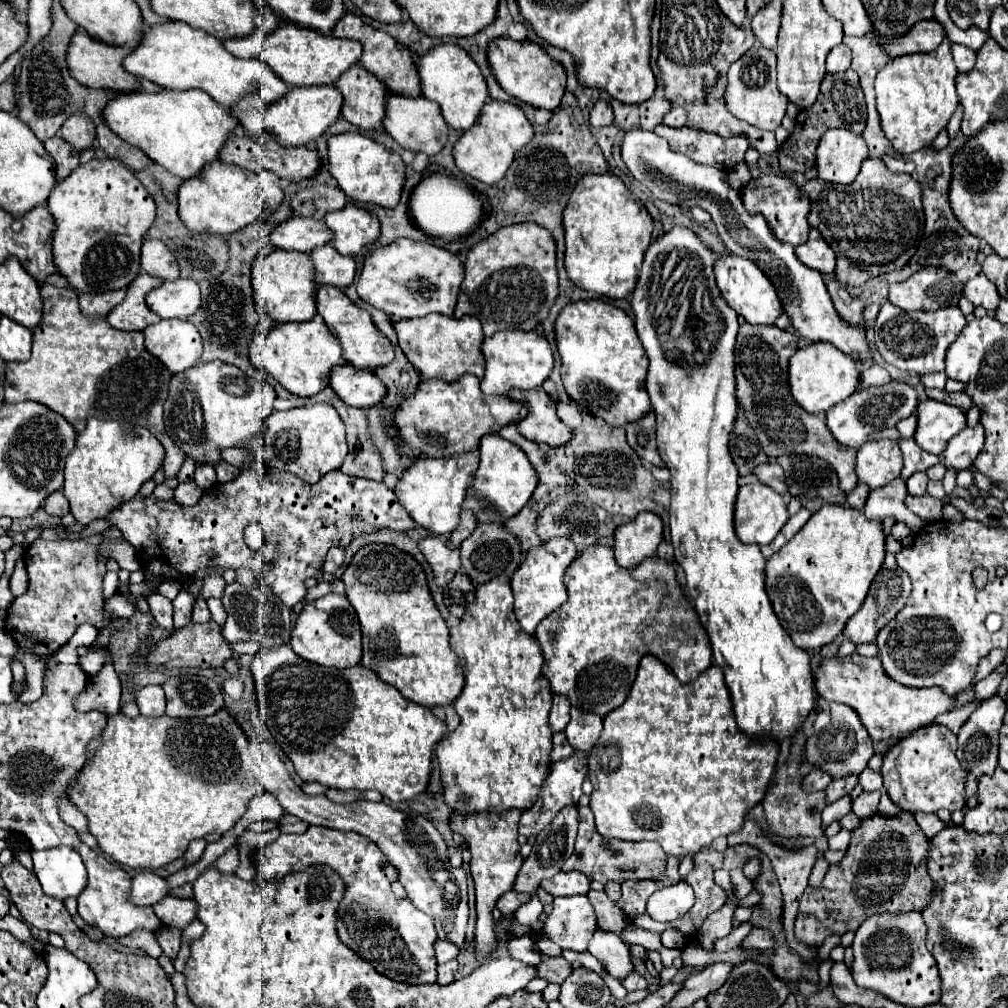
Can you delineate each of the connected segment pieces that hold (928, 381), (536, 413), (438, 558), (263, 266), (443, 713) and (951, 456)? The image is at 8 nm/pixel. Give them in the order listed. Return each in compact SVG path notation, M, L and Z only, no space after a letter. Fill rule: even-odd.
M944 372L922 374L920 380L922 380L924 388L944 388L944 384L946 384L946 374L944 374Z
M542 388L512 390L508 396L528 408L528 416L518 422L518 432L524 438L534 440L536 444L544 442L548 446L570 442L570 428L556 416L556 402Z
M428 536L418 540L418 548L432 566L436 586L446 586L460 570L460 554L446 546L448 536Z
M274 250L266 256L258 256L252 264L252 292L254 300L274 322L310 320L316 314L316 282L310 256L294 250Z
M450 704L450 706L438 706L438 708L432 708L432 712L434 712L442 722L446 722L448 732L454 732L456 726L460 724L460 718L458 718L458 714L456 714L456 710L454 710L452 704Z
M982 424L974 426L974 428L964 428L958 436L954 436L948 442L948 448L944 450L942 462L946 468L954 468L954 470L966 470L972 466L976 454L982 450L984 446L984 428Z

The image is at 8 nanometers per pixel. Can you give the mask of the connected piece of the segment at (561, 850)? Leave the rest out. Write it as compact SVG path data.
M566 806L566 810L560 810L554 816L554 822L550 822L550 826L546 826L546 830L542 830L536 836L536 842L532 844L532 852L530 856L524 860L516 882L514 882L514 890L516 892L526 892L532 894L538 890L540 882L544 878L552 878L554 874L560 872L562 864L570 858L570 854L574 852L574 840L576 840L576 830L578 830L578 806Z

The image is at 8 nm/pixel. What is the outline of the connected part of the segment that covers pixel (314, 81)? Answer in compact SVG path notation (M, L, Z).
M292 22L280 24L272 34L258 32L248 34L244 38L228 38L224 42L224 48L234 54L244 54L264 58L274 74L282 78L290 86L320 86L320 84L334 84L342 72L346 72L354 62L360 60L362 44L356 40L340 40L330 34L318 34L316 30L306 30L304 26L294 26Z

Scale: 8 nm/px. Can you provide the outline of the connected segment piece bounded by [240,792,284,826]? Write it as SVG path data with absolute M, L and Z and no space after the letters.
M264 792L252 800L246 816L240 822L248 826L256 820L278 820L282 814L284 814L284 808L280 806L280 802L276 802L276 796L272 796L270 792Z

